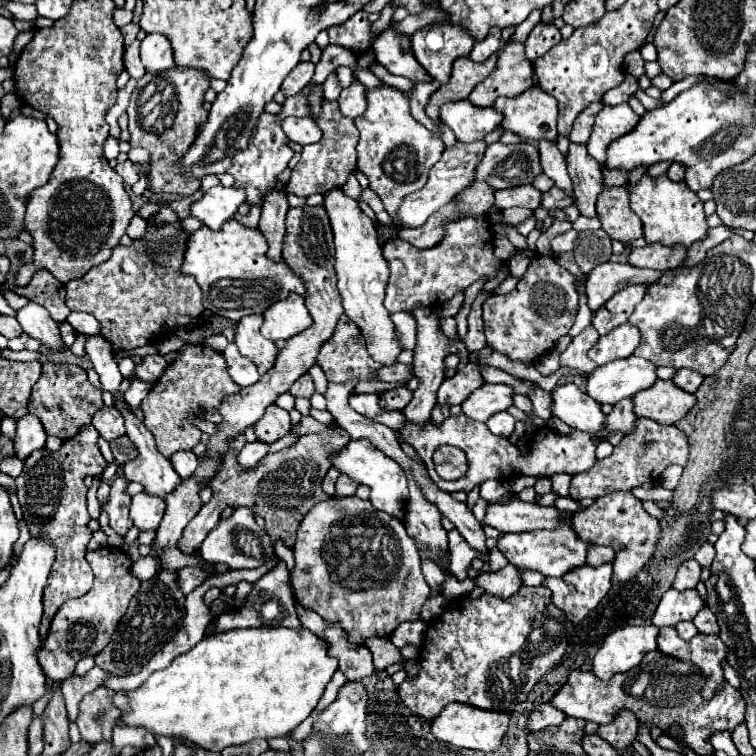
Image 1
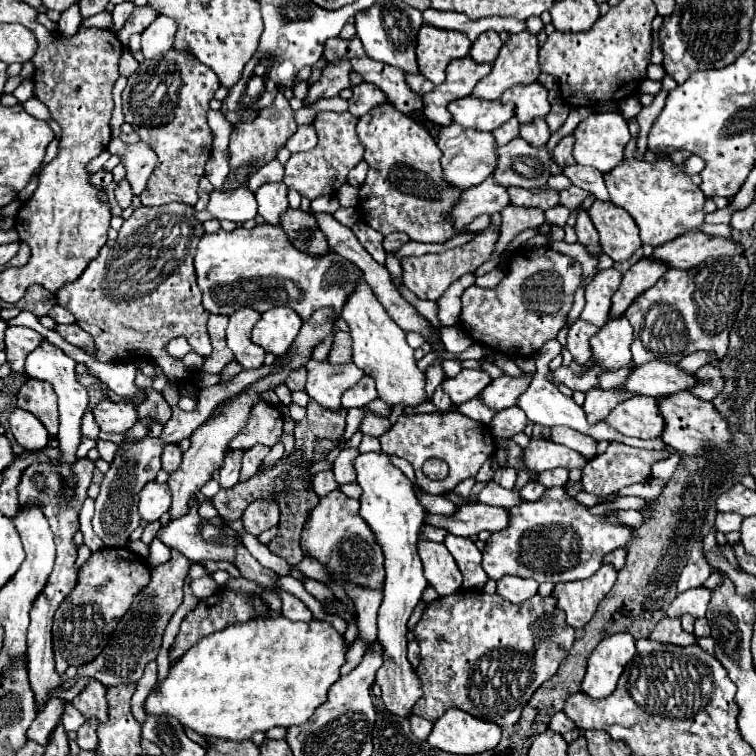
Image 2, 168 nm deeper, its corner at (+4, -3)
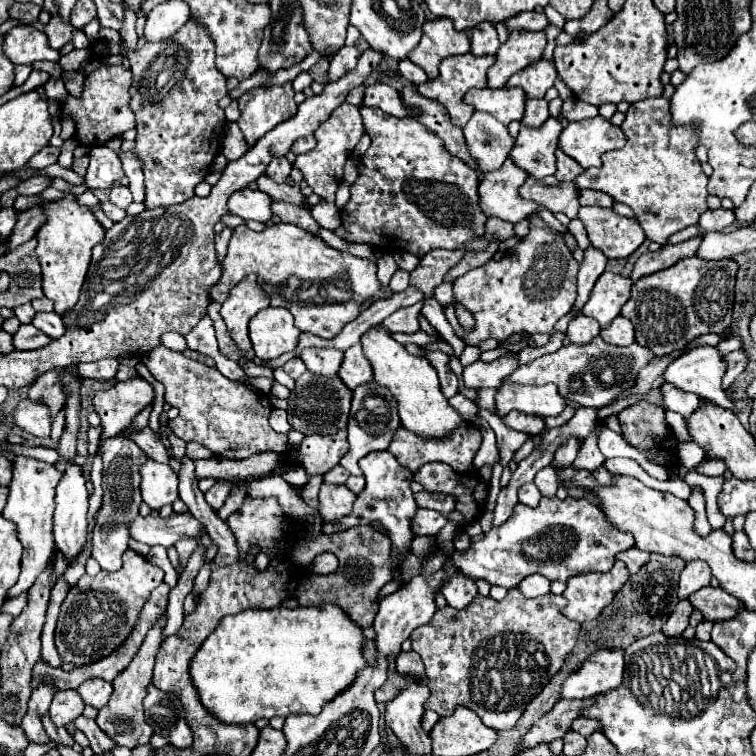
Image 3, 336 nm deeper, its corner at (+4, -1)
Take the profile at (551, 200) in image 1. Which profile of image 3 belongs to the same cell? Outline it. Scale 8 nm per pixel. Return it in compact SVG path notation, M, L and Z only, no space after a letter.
M578 190L578 202L580 206L606 206L612 208L612 198L598 190Z

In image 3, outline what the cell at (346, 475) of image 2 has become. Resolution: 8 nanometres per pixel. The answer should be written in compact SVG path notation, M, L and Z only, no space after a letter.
M376 382L366 384L366 386L358 386L354 390L352 410L350 410L350 418L348 418L350 450L348 450L348 454L342 456L340 464L352 476L360 476L362 470L358 466L358 460L372 450L386 450L394 432L396 432L396 428L398 428L398 424L400 424L400 420L398 420L398 410L396 410L396 404L394 404L394 396L390 396L390 392L386 388L378 386Z

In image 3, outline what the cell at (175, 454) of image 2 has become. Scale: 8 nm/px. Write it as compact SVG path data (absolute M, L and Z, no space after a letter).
M144 428L144 430L140 430L140 432L134 432L134 434L130 436L130 440L134 440L152 460L162 462L162 464L168 464L168 462L170 462L168 448L162 444L160 436L158 436L152 428Z

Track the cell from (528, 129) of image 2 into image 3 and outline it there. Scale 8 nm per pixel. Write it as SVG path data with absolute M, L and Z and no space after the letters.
M540 98L540 100L528 100L526 102L526 112L524 112L520 124L528 126L528 128L538 128L548 118L550 118L550 114L548 114L548 102L544 98Z

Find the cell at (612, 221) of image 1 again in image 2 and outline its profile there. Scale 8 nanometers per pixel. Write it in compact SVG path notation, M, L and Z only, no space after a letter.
M594 200L588 216L600 234L604 254L608 254L614 262L628 260L642 246L636 222L612 202Z

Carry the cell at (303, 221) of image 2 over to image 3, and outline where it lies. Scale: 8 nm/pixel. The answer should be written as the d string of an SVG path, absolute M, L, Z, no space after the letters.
M272 202L272 212L276 216L280 216L282 222L294 224L294 226L298 226L298 228L314 234L314 236L320 232L320 224L304 208L298 208L298 206L292 206L286 202Z

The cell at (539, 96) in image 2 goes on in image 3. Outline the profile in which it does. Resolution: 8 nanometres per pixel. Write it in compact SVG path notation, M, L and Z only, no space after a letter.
M538 60L536 64L528 66L526 70L514 74L506 88L522 88L526 98L544 98L546 90L554 86L556 68L548 60Z

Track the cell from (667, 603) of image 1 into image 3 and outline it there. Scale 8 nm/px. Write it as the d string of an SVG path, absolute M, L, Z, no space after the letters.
M706 586L698 592L694 592L690 598L690 604L700 610L704 614L706 620L710 622L718 622L718 620L730 620L736 616L738 608L742 608L744 604L730 596L728 592L724 592L720 586L718 588L712 588L712 586Z

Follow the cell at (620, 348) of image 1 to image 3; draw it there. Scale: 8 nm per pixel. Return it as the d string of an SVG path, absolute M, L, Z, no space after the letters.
M618 316L608 328L600 330L600 338L614 346L630 346L634 342L634 326L628 318Z

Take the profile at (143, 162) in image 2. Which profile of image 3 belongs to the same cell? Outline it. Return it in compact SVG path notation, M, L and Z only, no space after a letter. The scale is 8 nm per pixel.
M118 150L116 152L120 162L122 162L122 170L126 174L126 178L130 180L128 188L134 196L134 202L144 202L144 174L142 174L142 158L132 152L132 150Z

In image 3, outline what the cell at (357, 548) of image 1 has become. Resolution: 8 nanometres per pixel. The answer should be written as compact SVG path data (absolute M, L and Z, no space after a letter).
M322 484L320 486L320 500L318 500L318 512L324 522L336 524L344 516L352 512L352 504L356 500L356 494L350 492L346 486L336 484Z

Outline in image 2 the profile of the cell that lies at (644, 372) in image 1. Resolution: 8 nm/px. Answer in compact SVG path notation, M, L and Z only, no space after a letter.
M654 360L654 362L646 362L642 366L636 366L634 372L628 376L628 380L622 386L628 392L656 398L662 394L690 390L696 384L698 384L696 374L684 372L682 368L678 368L678 364L666 364L666 362Z

